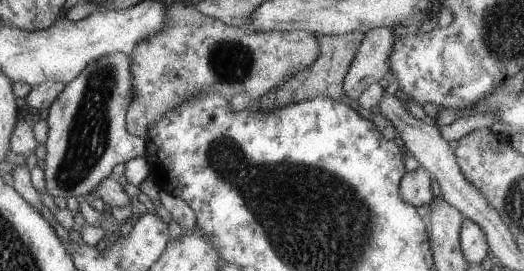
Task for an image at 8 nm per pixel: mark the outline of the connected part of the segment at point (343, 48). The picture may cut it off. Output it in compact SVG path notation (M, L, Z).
M357 31L340 36L324 34L314 34L314 36L318 40L316 62L312 62L312 66L292 74L291 78L284 80L284 84L276 86L268 94L264 94L264 97L260 100L260 110L278 110L278 108L288 106L288 104L306 101L310 98L316 98L316 96L328 96L332 100L342 103L350 102L349 97L343 90L343 81L365 35Z

